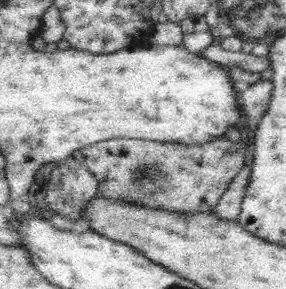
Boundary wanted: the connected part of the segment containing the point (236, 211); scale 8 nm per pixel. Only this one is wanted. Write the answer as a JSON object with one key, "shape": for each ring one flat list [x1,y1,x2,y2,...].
{"shape":[[252,165,245,166,242,172,235,176,234,183,227,188,219,205,213,209,215,215,224,220,239,221,251,176]]}

